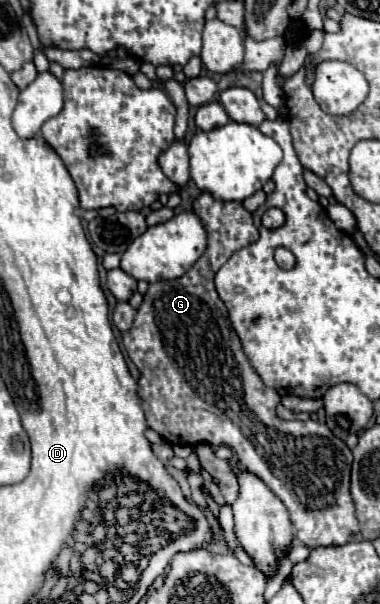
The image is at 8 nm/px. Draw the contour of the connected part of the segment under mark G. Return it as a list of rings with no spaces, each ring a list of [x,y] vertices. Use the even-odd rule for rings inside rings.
[[[200,193],[200,197],[192,205],[192,211],[198,215],[206,229],[208,247],[204,255],[182,277],[174,281],[150,283],[132,329],[122,335],[126,353],[140,371],[138,395],[142,399],[146,423],[158,435],[168,439],[166,443],[170,445],[228,445],[238,455],[240,463],[258,479],[262,479],[270,487],[270,491],[282,499],[282,503],[290,511],[294,535],[304,545],[308,545],[310,549],[346,545],[354,541],[360,533],[354,515],[354,501],[350,497],[352,451],[342,439],[334,437],[334,433],[330,433],[330,429],[316,419],[306,419],[304,423],[282,421],[276,417],[276,405],[280,401],[280,395],[274,389],[266,387],[258,373],[250,367],[242,351],[240,339],[236,331],[232,331],[226,305],[222,303],[214,287],[214,275],[228,261],[228,257],[238,249],[258,241],[258,229],[252,223],[252,215],[242,207],[240,201],[220,201],[208,193]]]

